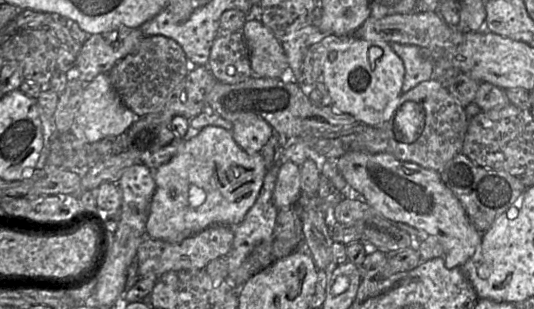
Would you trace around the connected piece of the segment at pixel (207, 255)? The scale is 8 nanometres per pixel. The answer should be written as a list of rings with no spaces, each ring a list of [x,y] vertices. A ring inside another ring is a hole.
[[[227,225],[210,226],[180,243],[168,243],[147,237],[139,245],[136,254],[139,278],[149,272],[160,277],[169,271],[202,270],[210,261],[218,257],[225,257],[232,247],[233,240],[234,233],[231,227]]]

